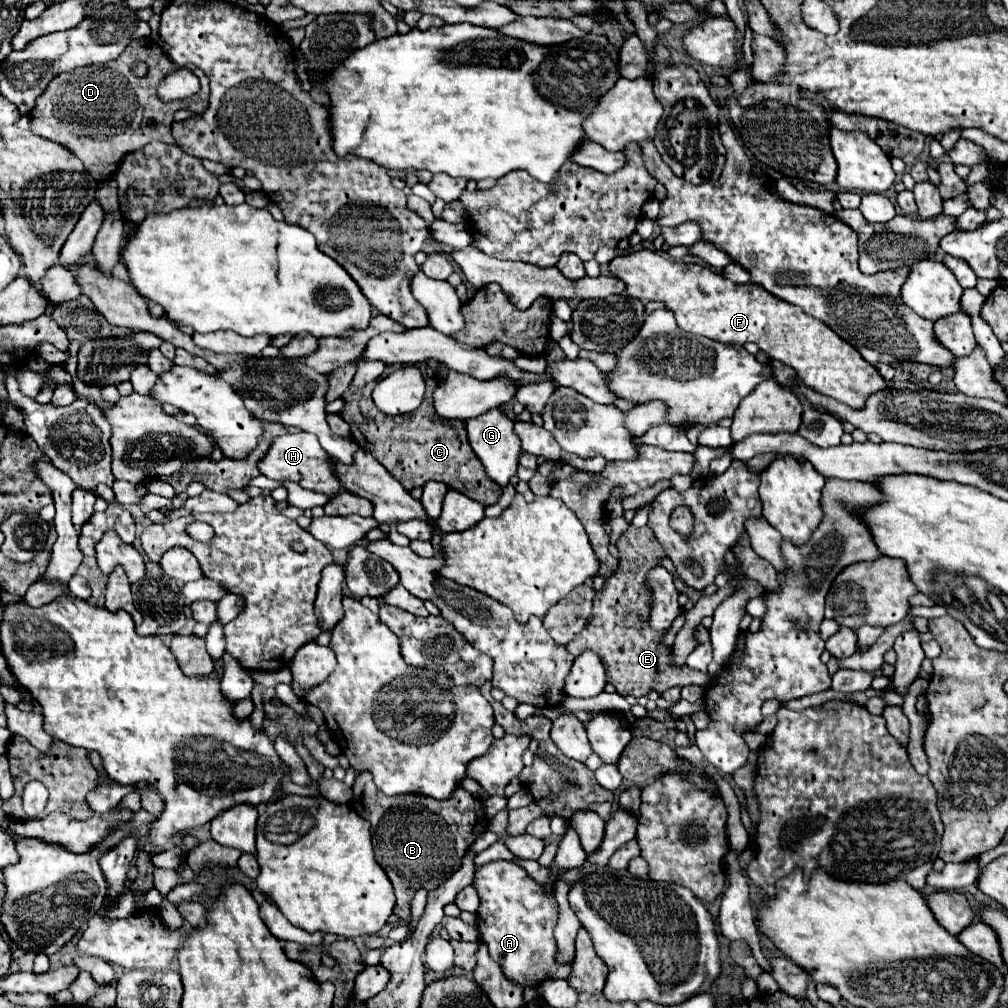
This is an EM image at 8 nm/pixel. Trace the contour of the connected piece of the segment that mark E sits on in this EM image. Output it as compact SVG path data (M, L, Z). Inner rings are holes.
M629 525L625 533L621 533L617 541L619 549L619 567L613 573L605 587L595 593L593 611L587 627L573 639L567 649L569 653L577 655L585 649L595 651L607 671L607 681L617 689L617 693L643 697L649 691L663 693L675 685L683 687L689 683L703 685L707 679L705 673L699 673L689 667L679 667L673 663L673 649L663 645L665 631L657 631L649 627L649 609L653 609L653 591L647 585L647 573L661 565L667 557L665 549L659 547L657 537L651 533L651 527L645 525L641 529ZM639 625L639 627L635 627Z

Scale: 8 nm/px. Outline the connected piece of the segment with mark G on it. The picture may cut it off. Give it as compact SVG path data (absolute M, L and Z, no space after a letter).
M493 409L479 417L467 419L465 427L469 433L469 443L475 451L475 455L481 459L487 475L495 483L505 487L509 483L509 479L517 473L517 463L519 463L519 455L521 455L521 443L513 431L513 421L507 415L503 415L499 409Z

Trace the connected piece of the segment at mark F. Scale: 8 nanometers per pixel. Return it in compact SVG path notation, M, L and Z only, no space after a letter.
M651 249L613 257L609 261L609 271L627 285L629 297L641 299L643 303L665 303L665 307L673 311L677 325L683 331L721 343L755 343L771 359L793 367L803 385L853 409L861 409L865 397L873 391L885 389L885 379L871 363L861 359L853 345L825 327L825 323L819 319L807 317L799 307L769 295L755 283L737 285L709 267L669 261Z

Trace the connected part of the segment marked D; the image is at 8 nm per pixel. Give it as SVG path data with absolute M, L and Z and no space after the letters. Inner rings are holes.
M139 39L137 43L129 43L125 51L119 55L119 59L109 61L105 65L91 65L87 69L73 69L67 73L57 75L45 89L45 93L37 99L35 109L31 111L31 131L35 135L41 135L45 139L57 141L71 149L83 163L89 175L93 175L97 181L113 177L117 171L117 165L127 153L139 151L151 141L163 141L173 143L171 125L173 125L173 113L167 109L161 109L161 99L157 95L159 83L175 71L175 65L169 61L169 57L161 51L161 47L153 39ZM135 63L147 63L149 71L145 77L137 79L133 75Z

